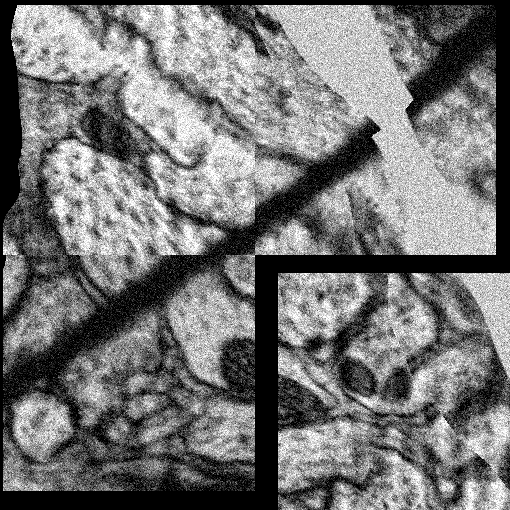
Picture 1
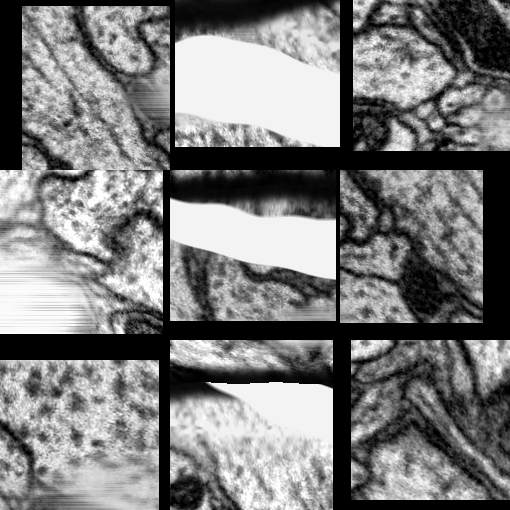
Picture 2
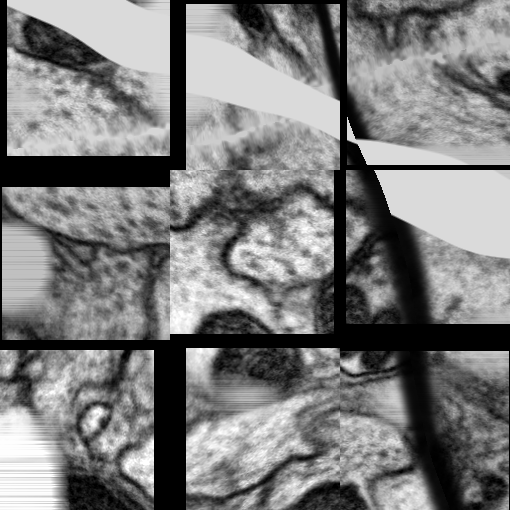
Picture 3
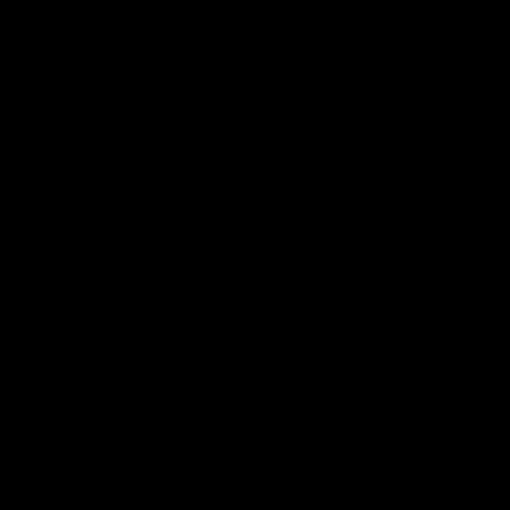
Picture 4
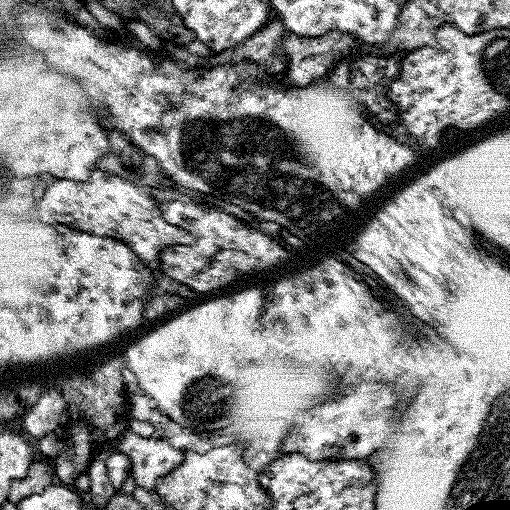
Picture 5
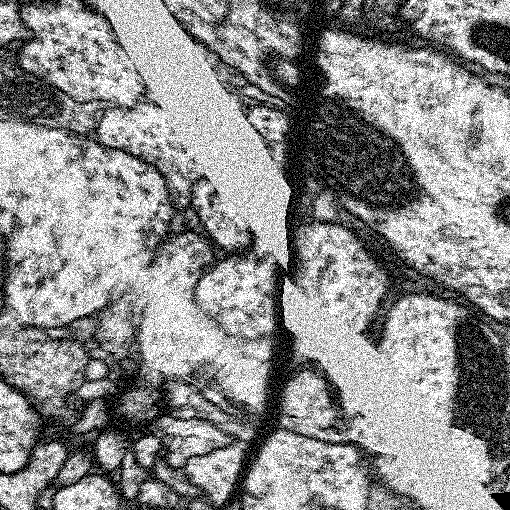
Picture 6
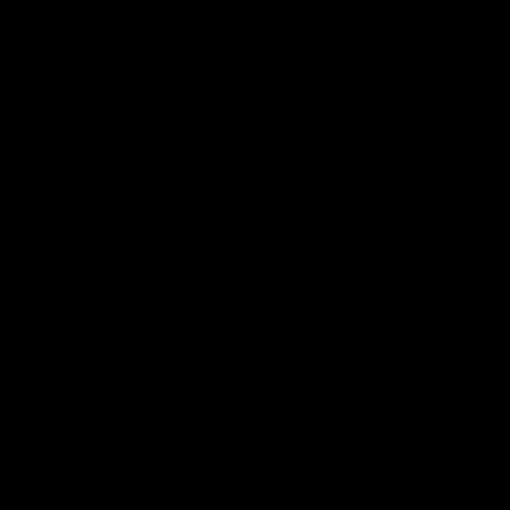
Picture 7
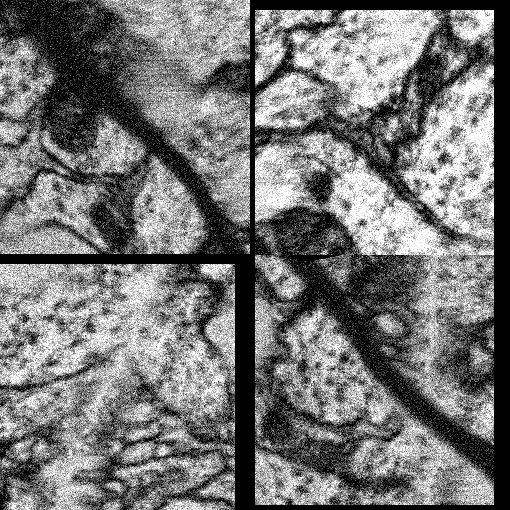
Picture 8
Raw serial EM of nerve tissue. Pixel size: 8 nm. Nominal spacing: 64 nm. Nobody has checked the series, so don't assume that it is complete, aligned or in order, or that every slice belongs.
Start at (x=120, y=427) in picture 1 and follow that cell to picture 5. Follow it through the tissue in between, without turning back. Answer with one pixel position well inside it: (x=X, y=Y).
(x=122, y=507)

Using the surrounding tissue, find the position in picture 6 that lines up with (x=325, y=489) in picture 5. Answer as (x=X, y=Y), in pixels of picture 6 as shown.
(x=310, y=460)

